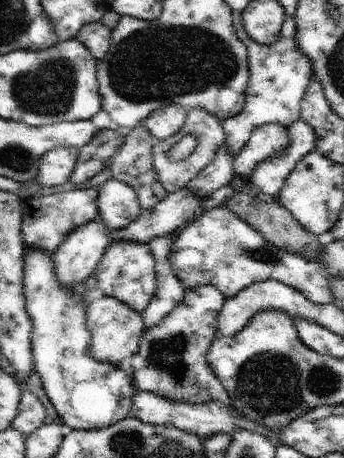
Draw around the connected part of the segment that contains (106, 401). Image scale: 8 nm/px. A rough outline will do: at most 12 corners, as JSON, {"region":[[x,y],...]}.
{"region":[[25,251],[34,370],[62,424],[128,417],[131,369],[87,353],[87,290]]}

